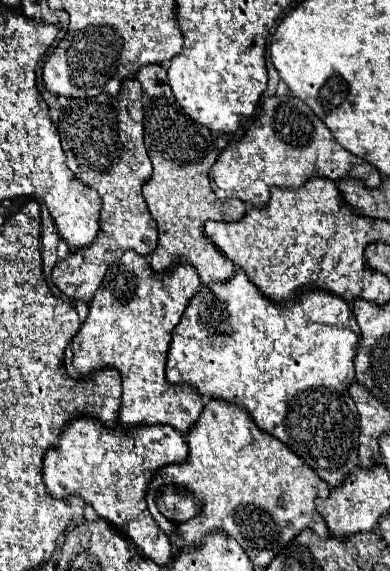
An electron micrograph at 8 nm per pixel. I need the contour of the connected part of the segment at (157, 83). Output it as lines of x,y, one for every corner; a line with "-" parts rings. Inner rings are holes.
149,64
145,68
141,68
137,72
137,80
141,82
143,90
149,94
149,96
159,96
159,94
165,94
169,82
167,82
167,70
163,66
157,66
157,64

